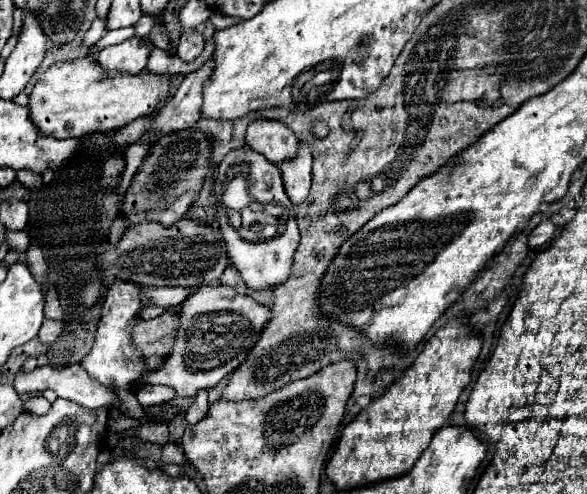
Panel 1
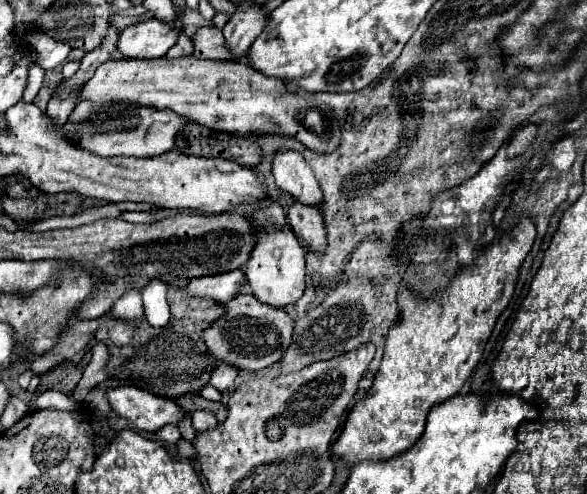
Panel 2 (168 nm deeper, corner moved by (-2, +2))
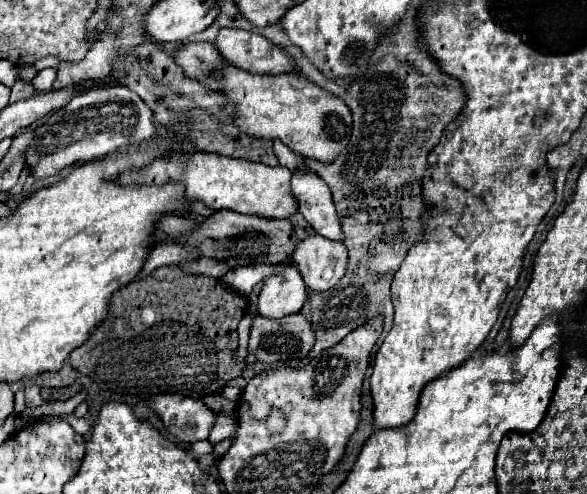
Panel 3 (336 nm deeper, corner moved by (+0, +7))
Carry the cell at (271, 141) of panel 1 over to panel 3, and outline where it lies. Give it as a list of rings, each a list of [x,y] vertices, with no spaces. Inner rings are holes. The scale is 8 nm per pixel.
[[[293,171],[291,189],[293,195],[297,195],[299,211],[307,219],[309,227],[327,239],[341,241],[343,233],[339,215],[325,181],[321,181],[313,171]]]

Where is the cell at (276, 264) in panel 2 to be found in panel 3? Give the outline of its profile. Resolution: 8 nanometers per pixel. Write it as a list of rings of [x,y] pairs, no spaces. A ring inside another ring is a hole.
[[[289,263],[279,273],[273,273],[263,281],[257,307],[261,315],[279,319],[289,313],[297,313],[305,299],[307,289],[301,281],[301,273],[297,273],[297,267]]]

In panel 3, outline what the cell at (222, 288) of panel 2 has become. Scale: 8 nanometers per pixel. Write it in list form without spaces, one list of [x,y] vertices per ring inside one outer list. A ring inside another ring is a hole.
[[[241,265],[241,267],[229,269],[221,279],[225,281],[225,285],[229,285],[229,289],[237,289],[237,293],[249,295],[253,285],[261,283],[275,269],[279,267],[277,265]]]

